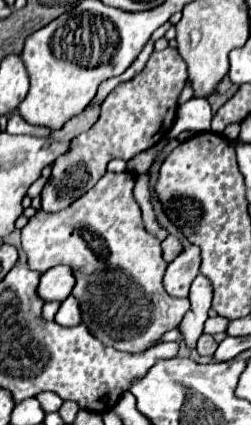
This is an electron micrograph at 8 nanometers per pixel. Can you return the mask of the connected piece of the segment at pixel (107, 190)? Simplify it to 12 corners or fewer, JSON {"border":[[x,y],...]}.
{"border":[[105,173],[21,229],[29,269],[69,265],[81,319],[139,353],[181,323],[135,173]]}

